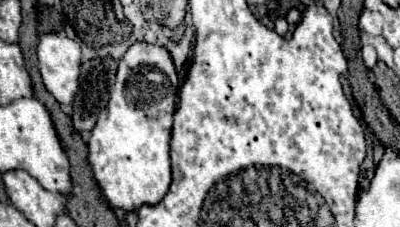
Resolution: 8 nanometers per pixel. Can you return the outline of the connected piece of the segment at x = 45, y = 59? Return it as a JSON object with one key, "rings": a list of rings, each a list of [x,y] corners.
{"rings":[[[56,33],[42,35],[38,41],[40,75],[46,89],[64,107],[72,107],[80,87],[80,45]]]}

